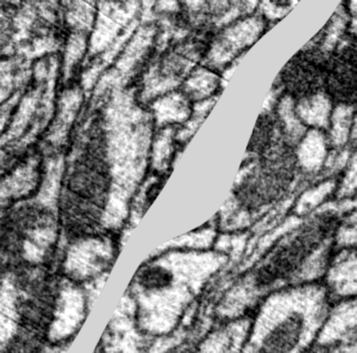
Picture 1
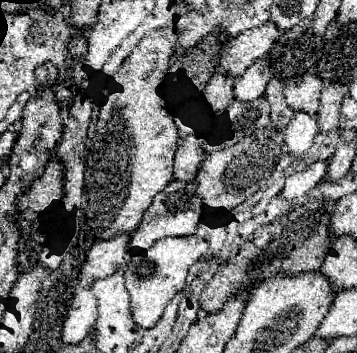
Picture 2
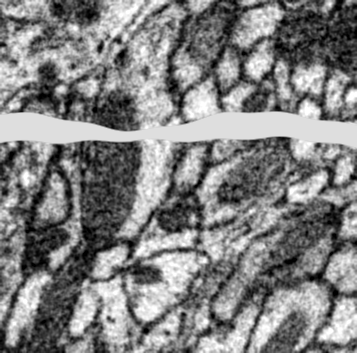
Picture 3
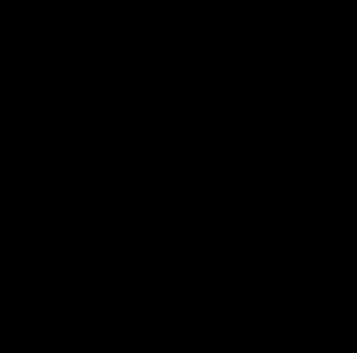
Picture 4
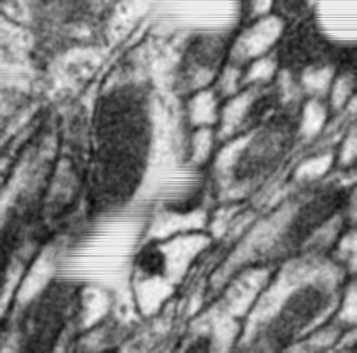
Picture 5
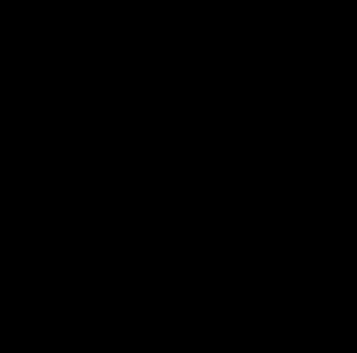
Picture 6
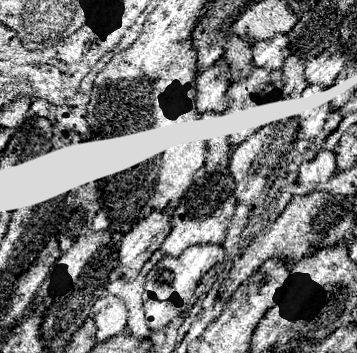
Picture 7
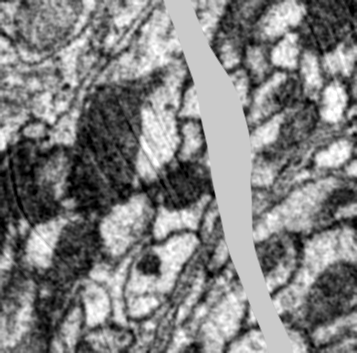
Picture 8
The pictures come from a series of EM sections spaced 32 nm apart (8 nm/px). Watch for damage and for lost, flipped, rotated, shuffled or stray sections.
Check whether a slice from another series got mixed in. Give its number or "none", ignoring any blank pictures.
none

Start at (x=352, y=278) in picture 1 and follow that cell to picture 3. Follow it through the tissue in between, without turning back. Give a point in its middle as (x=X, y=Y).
(x=343, y=272)

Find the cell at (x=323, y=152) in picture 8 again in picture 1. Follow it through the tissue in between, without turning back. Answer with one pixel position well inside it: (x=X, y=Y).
(x=311, y=199)

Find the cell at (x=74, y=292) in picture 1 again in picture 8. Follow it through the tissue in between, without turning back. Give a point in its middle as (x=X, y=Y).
(x=96, y=304)

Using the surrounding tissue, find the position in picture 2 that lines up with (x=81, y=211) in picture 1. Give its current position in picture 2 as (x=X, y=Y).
(x=97, y=220)

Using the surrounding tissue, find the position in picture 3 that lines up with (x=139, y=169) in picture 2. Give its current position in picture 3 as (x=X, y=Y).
(x=137, y=182)

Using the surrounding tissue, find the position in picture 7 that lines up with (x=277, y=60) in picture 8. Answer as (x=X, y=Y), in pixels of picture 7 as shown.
(x=264, y=56)

